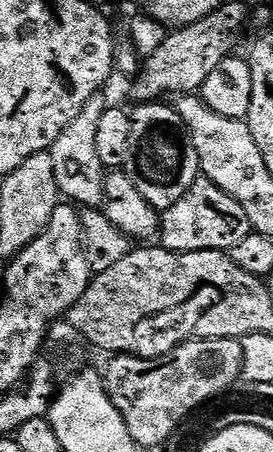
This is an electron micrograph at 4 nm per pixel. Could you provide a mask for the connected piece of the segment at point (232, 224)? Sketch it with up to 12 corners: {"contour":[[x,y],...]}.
{"contour":[[192,183],[160,217],[161,248],[229,251],[251,233],[216,183]]}

